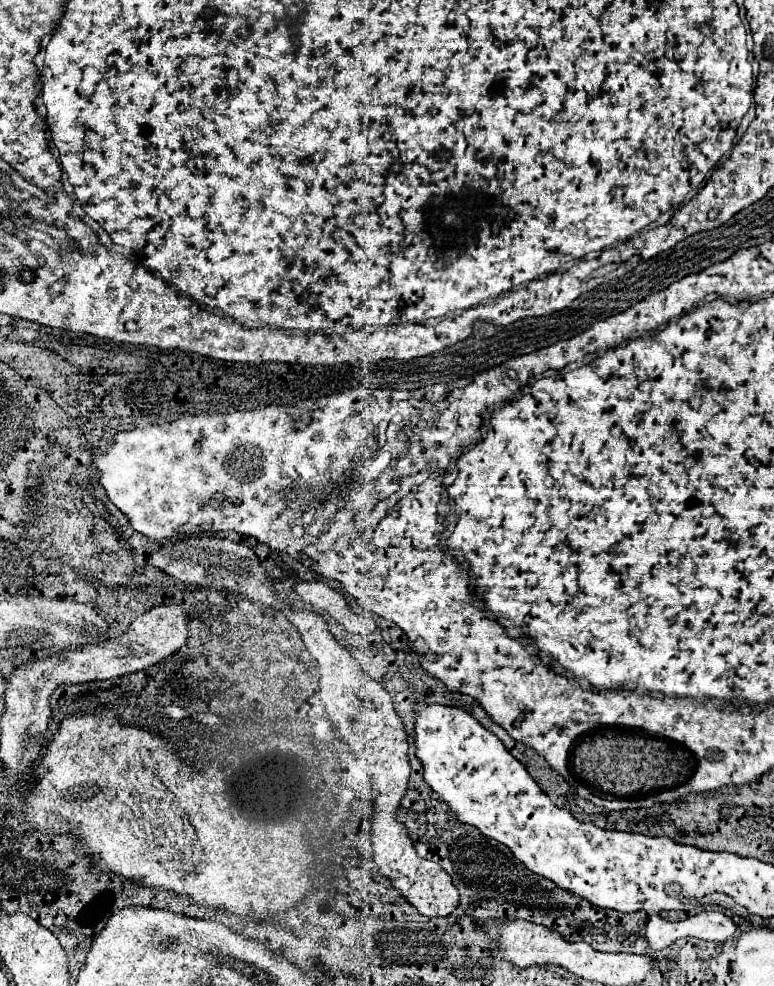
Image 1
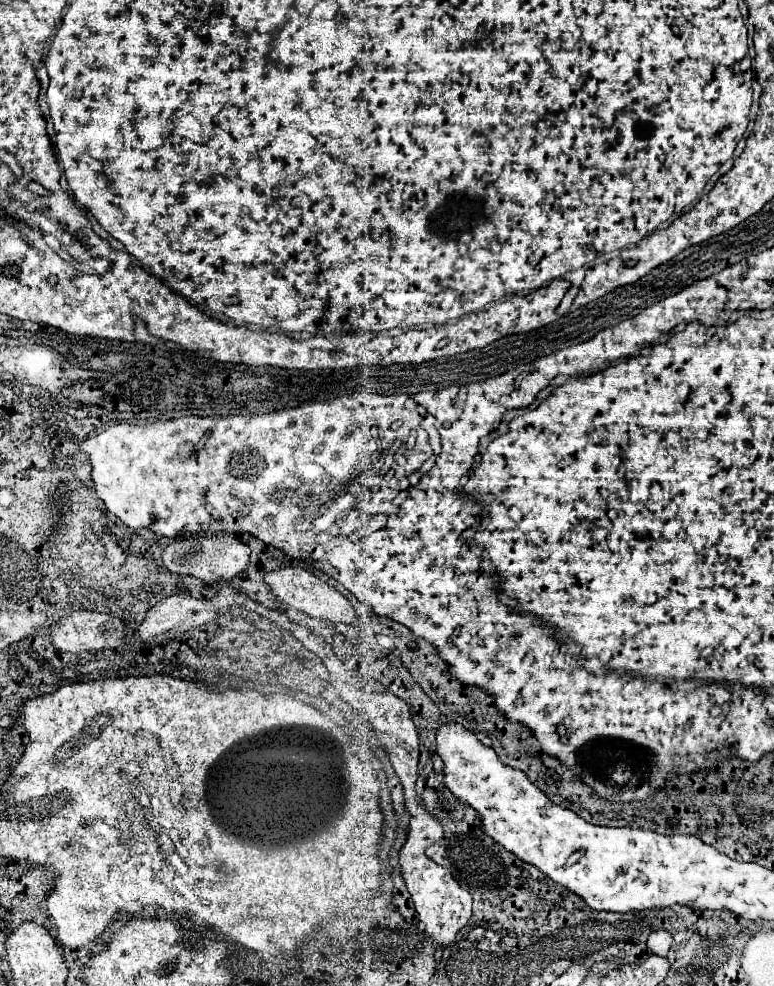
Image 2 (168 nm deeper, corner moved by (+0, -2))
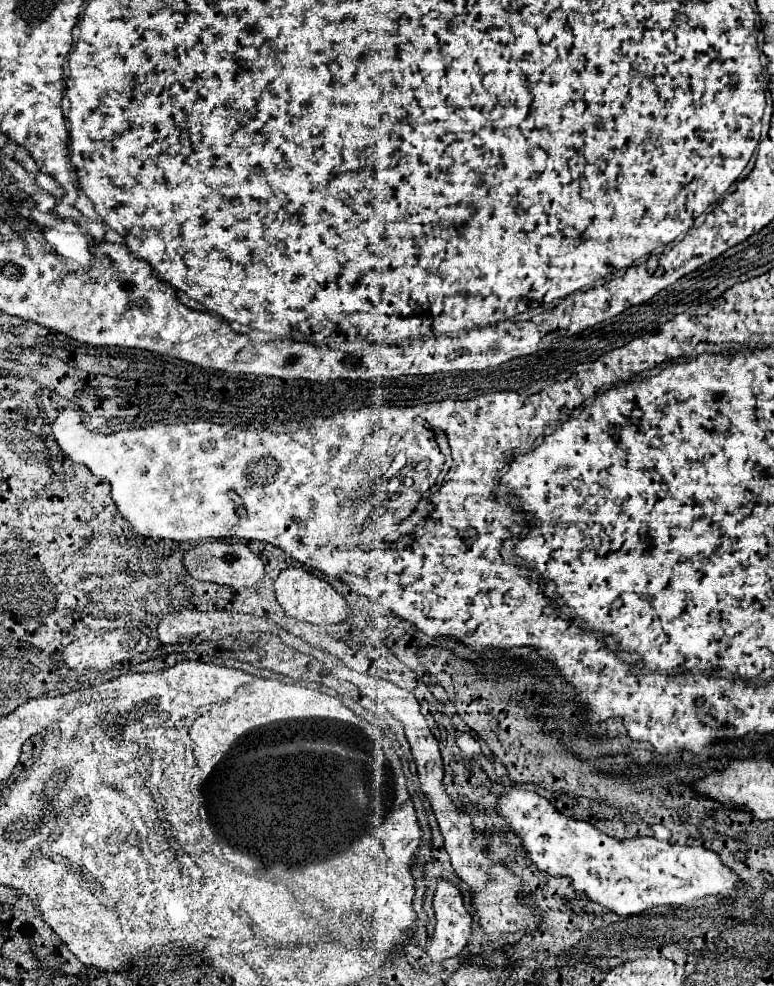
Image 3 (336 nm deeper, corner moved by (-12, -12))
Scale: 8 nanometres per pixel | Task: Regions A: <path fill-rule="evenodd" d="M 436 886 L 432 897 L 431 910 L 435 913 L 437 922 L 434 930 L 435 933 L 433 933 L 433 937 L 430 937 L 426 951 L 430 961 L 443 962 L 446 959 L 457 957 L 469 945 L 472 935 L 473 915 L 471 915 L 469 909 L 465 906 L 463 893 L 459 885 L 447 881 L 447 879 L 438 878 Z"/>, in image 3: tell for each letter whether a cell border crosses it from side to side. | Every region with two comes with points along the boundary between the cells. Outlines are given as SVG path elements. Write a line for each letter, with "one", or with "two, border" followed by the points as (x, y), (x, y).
A: one

